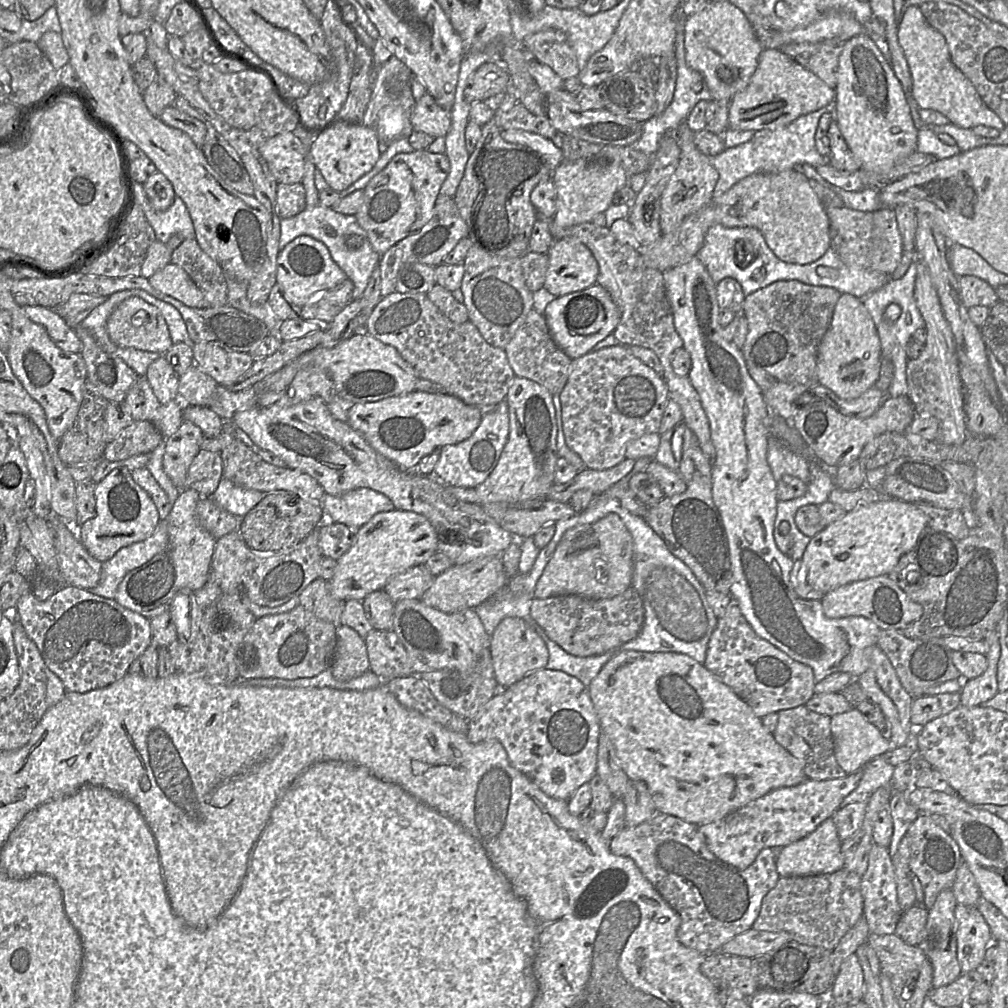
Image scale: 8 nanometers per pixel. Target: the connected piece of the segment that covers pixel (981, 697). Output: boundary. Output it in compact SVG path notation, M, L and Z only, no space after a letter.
M993 630L986 639L990 645L989 652L986 655L988 667L982 675L970 679L964 684L960 691L960 706L980 706L999 692L997 681L997 667L1001 655L999 635L996 630Z

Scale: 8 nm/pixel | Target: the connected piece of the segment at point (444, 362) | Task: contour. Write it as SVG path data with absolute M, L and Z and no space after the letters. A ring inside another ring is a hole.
M395 292L384 297L369 316L364 333L385 345L394 347L413 367L419 379L439 384L448 395L477 408L494 409L496 405L505 401L513 379L516 377L503 349L489 345L471 322L467 321L463 324L451 322L428 299L427 294Z

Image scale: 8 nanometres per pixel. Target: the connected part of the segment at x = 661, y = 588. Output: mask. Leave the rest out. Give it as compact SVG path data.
M650 457L636 460L632 471L606 491L603 496L594 497L589 507L582 513L555 522L555 534L547 546L540 549L532 569L526 574L517 574L508 580L514 593L533 593L540 575L552 558L565 532L575 526L594 523L609 514L617 514L629 530L633 539L633 575L631 587L642 599L645 610L643 627L636 638L611 649L606 653L578 657L564 651L557 643L550 640L544 630L535 622L531 626L545 641L549 659L546 669L562 671L580 680L587 687L599 674L604 665L622 651L639 652L674 652L688 655L700 664L704 664L709 640L718 622L705 596L705 588L698 581L692 570L668 549L665 541L645 522L644 518L635 516L621 506L620 498L628 489L630 479L653 461Z

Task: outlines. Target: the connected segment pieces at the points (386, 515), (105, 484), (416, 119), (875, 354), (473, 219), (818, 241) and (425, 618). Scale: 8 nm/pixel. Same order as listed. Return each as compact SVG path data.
M405 510L377 513L356 532L350 549L337 560L334 574L328 581L330 593L342 601L362 601L371 592L382 590L395 575L424 565L437 553L437 543L436 531L425 516Z
M126 467L113 470L97 483L95 499L95 516L83 523L75 532L75 538L101 563L110 560L123 547L150 537L160 521L155 503L134 481L132 472Z
M425 93L414 106L411 117L413 132L422 132L432 137L445 137L450 126L450 112L441 108L429 93Z
M842 294L837 301L831 324L817 351L817 378L843 399L854 399L873 388L882 364L881 342L876 324L862 299Z
M499 106L495 109L494 117L481 127L481 137L469 155L463 178L453 200L467 224L467 238L471 240L472 246L478 246L489 255L502 259L520 258L528 251L533 226L539 219L538 211L531 203L531 192L540 181L551 179L553 171L537 151L524 145L508 143L501 137L501 129L496 120L498 109Z
M795 169L776 174L755 173L736 183L729 190L695 213L688 215L671 233L662 234L653 244L637 250L642 256L644 268L663 274L696 256L703 245L708 230L714 225L728 228L754 227L758 229L768 247L782 261L794 264L810 264L818 260L832 245L830 220L810 180Z
M404 599L394 604L393 630L407 651L408 663L410 664L410 674L407 676L442 669L460 672L470 671L478 662L482 650L490 646L491 641L474 608L456 613L444 613L427 606L420 599Z

